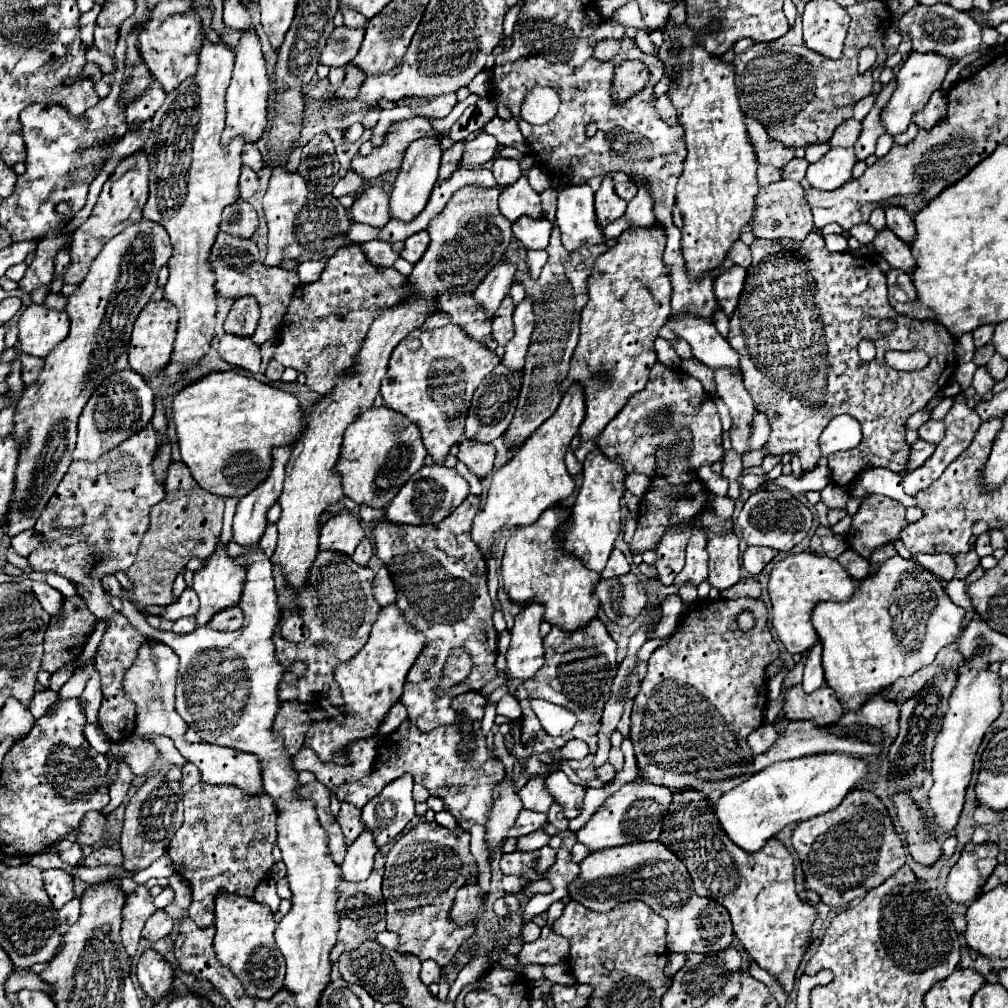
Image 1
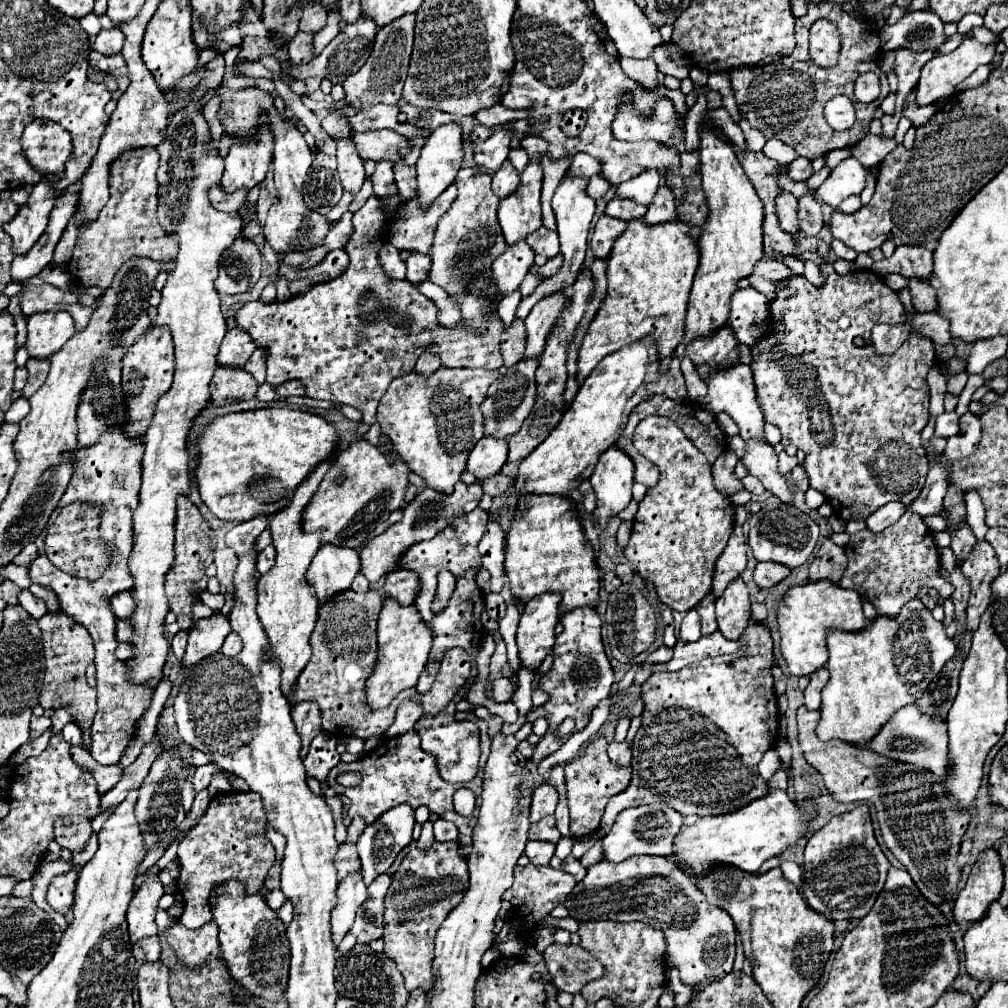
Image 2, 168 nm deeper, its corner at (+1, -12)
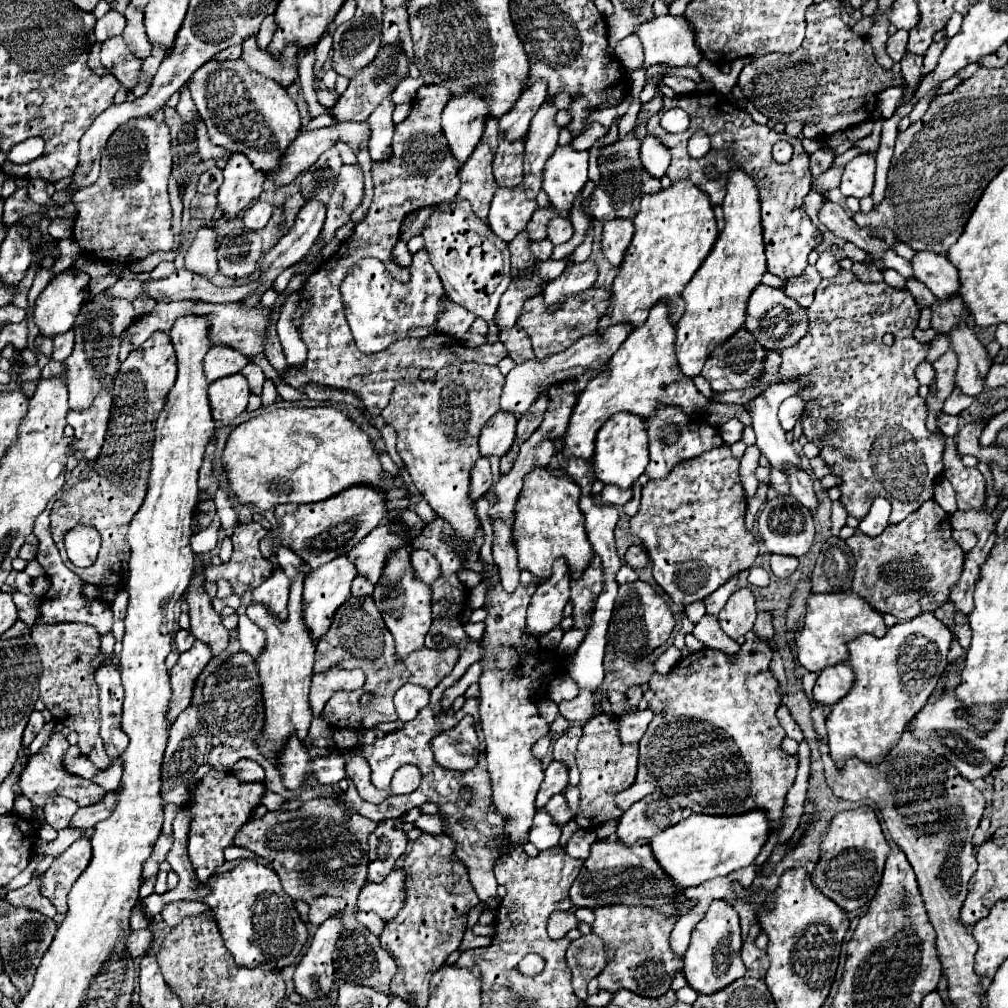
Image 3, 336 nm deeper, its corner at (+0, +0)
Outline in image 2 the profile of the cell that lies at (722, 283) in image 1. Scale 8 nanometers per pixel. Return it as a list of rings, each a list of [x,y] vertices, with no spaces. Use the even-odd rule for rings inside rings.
[[[752,287],[734,291],[734,295],[730,297],[728,325],[732,327],[740,343],[746,343],[750,347],[762,335],[766,335],[768,331],[766,321],[768,321],[768,297],[764,297],[764,293]]]

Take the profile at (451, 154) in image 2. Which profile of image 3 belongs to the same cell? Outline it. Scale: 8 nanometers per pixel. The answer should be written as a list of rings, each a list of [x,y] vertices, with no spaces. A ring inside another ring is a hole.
[[[477,93],[455,95],[443,111],[443,133],[451,153],[465,163],[483,137],[485,123],[491,117],[487,101]]]

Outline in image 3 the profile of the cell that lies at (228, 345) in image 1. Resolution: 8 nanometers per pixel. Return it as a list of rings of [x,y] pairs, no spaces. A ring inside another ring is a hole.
[[[229,375],[217,383],[209,385],[209,405],[213,419],[231,425],[235,417],[239,417],[249,401],[249,385],[245,385],[245,377]]]

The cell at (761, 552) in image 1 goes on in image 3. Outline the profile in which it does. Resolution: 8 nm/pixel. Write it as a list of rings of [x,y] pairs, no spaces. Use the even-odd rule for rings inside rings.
[[[771,555],[771,571],[777,577],[789,577],[797,569],[799,561],[797,557],[781,557],[781,555]]]

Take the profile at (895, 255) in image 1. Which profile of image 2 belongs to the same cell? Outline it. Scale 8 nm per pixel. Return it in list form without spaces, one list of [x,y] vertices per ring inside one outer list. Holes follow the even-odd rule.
[[[908,279],[908,289],[912,295],[912,305],[920,311],[936,309],[936,291],[924,279]]]

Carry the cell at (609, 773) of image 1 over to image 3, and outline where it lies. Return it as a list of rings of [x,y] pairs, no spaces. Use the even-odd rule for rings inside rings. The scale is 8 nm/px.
[[[599,713],[589,723],[583,725],[583,737],[579,741],[577,749],[577,767],[581,771],[579,781],[579,811],[575,815],[575,821],[583,829],[595,829],[599,823],[609,819],[619,819],[623,811],[615,803],[615,795],[619,791],[625,791],[633,785],[637,775],[637,759],[639,759],[639,745],[623,745],[619,739],[619,725],[613,717]]]

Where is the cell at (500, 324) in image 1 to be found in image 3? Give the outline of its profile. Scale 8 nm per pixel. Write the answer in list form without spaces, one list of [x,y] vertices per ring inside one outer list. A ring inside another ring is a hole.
[[[517,325],[511,329],[503,329],[499,337],[501,337],[501,343],[507,347],[509,357],[515,363],[525,363],[529,359],[535,359],[529,335],[525,335],[523,329],[517,329]]]

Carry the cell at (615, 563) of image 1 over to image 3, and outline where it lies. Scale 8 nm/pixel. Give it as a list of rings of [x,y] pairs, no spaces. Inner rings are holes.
[[[631,545],[625,553],[625,559],[627,559],[627,565],[633,569],[647,567],[647,563],[649,563],[649,555],[647,555],[645,547],[641,547],[641,545]]]

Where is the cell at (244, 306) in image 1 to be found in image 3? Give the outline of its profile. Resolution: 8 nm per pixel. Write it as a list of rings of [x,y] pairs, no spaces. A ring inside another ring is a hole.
[[[211,347],[205,355],[205,377],[209,383],[241,373],[247,365],[247,357],[225,347]]]

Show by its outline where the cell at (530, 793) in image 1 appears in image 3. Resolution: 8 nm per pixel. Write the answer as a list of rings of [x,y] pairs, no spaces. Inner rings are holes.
[[[551,761],[549,767],[545,769],[545,781],[541,783],[541,789],[537,793],[537,809],[543,809],[547,805],[547,801],[553,795],[563,793],[567,785],[569,785],[567,767],[563,763],[559,763],[559,761]]]

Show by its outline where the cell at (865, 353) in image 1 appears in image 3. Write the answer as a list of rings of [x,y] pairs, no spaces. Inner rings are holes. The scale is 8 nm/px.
[[[965,323],[951,331],[949,341],[959,357],[955,383],[963,393],[977,397],[985,389],[985,377],[993,365],[993,357],[989,357],[985,345]]]

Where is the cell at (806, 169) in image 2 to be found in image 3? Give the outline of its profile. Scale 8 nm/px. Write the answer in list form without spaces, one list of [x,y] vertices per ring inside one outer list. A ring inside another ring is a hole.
[[[819,149],[817,153],[811,155],[811,175],[813,179],[825,173],[835,161],[835,151],[833,149]]]

